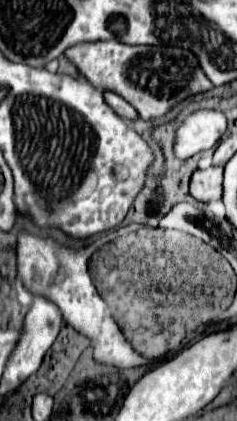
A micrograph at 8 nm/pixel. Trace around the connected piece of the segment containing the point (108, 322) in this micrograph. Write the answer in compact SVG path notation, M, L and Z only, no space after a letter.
M20 233L18 237L18 261L16 261L16 273L22 281L22 285L34 293L42 295L48 301L52 301L64 315L64 319L76 327L76 331L84 333L92 345L94 345L94 357L100 363L110 363L116 367L136 367L144 365L146 359L132 349L132 345L126 341L124 333L120 331L120 325L110 313L110 307L100 299L90 273L88 273L88 259L96 251L98 243L86 247L86 249L66 249L58 247L52 239L42 239L30 233Z

